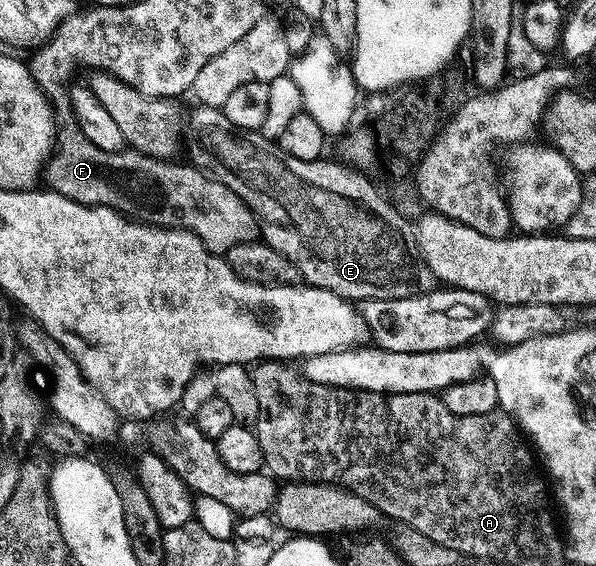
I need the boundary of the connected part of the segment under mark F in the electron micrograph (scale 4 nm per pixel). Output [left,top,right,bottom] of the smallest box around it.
[43,120,258,254]

